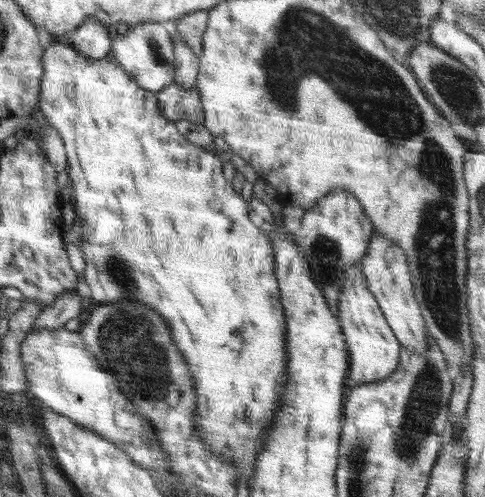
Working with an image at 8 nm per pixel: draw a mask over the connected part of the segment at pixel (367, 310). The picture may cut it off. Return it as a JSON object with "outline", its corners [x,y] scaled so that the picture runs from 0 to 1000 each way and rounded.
{"outline":[[[720,533],[707,561],[707,581],[699,590],[699,630],[703,666],[718,702],[718,759],[722,773],[753,775],[802,763],[823,738],[825,690],[802,658],[790,626],[781,618],[769,590],[757,577],[755,557],[746,537]]]}

